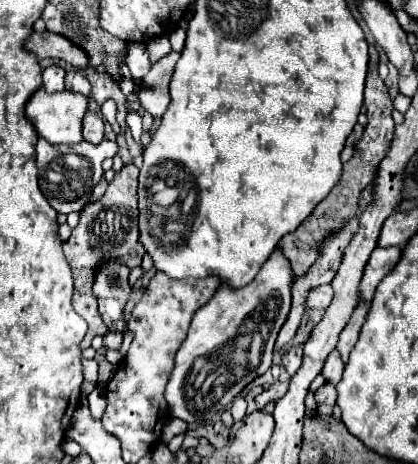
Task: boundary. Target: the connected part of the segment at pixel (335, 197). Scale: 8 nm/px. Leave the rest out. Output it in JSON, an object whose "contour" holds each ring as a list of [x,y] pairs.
{"contour":[[[371,45],[369,47],[369,73],[367,73],[367,83],[365,83],[365,105],[367,105],[369,123],[365,125],[365,133],[363,133],[361,141],[355,145],[353,159],[343,163],[343,175],[341,175],[339,183],[337,183],[337,187],[333,187],[333,191],[313,209],[313,215],[309,215],[309,219],[305,219],[305,223],[301,223],[301,227],[297,227],[297,231],[285,235],[281,239],[281,243],[279,243],[283,253],[289,257],[295,275],[303,275],[313,265],[313,261],[317,259],[317,247],[329,235],[329,231],[339,229],[347,219],[351,219],[355,215],[359,193],[373,179],[373,173],[377,171],[377,165],[385,157],[385,153],[389,149],[389,143],[393,139],[393,129],[395,129],[395,123],[391,119],[393,103],[389,99],[387,87],[379,79],[377,63],[379,63],[379,53]]]}

